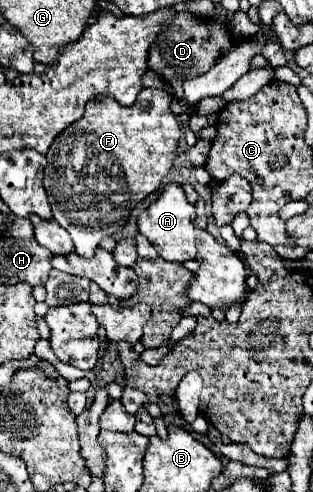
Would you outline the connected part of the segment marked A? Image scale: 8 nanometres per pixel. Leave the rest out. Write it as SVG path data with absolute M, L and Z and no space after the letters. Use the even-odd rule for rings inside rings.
M166 184L164 192L152 202L138 218L138 230L150 240L150 244L158 250L158 254L168 262L184 262L196 256L196 240L194 240L194 218L196 208L186 200L186 194L180 184Z

